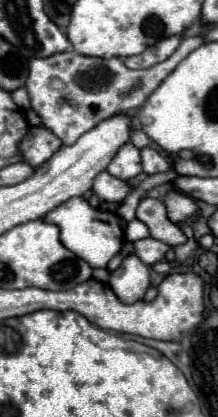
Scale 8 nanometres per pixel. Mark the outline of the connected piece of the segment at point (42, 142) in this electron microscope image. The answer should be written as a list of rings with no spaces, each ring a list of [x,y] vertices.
[[[45,125],[29,127],[27,135],[17,143],[23,163],[31,167],[45,163],[49,157],[53,157],[53,153],[57,153],[59,147],[61,147],[61,139]]]

